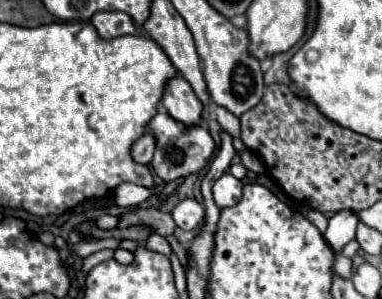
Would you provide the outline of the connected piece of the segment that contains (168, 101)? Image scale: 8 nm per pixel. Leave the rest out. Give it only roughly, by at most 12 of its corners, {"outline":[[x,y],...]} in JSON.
{"outline":[[182,76],[166,82],[160,106],[200,124],[202,102]]}

